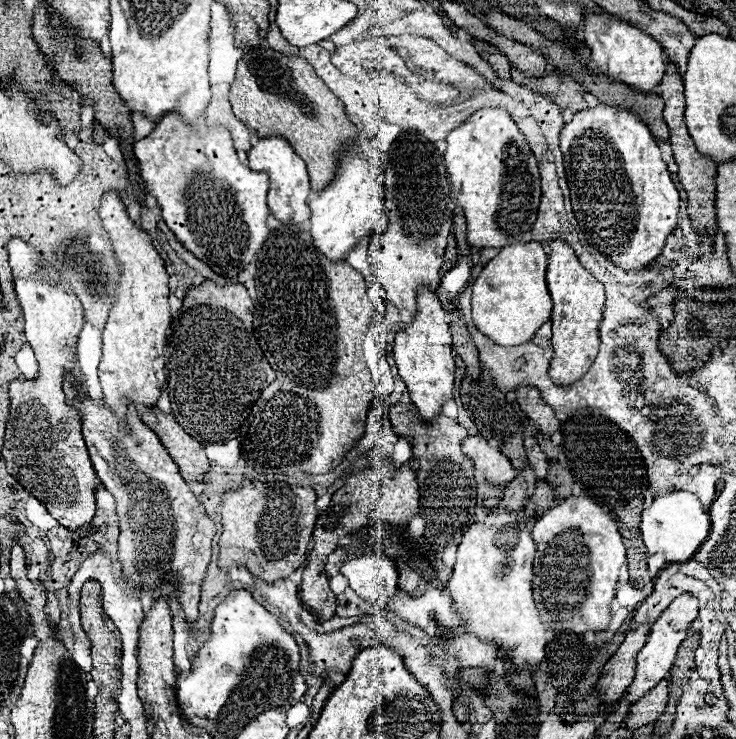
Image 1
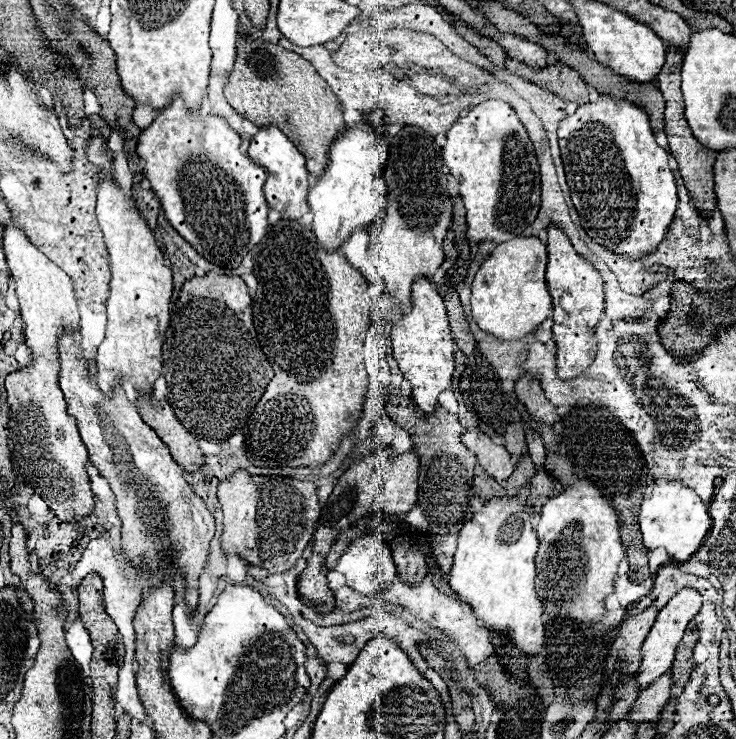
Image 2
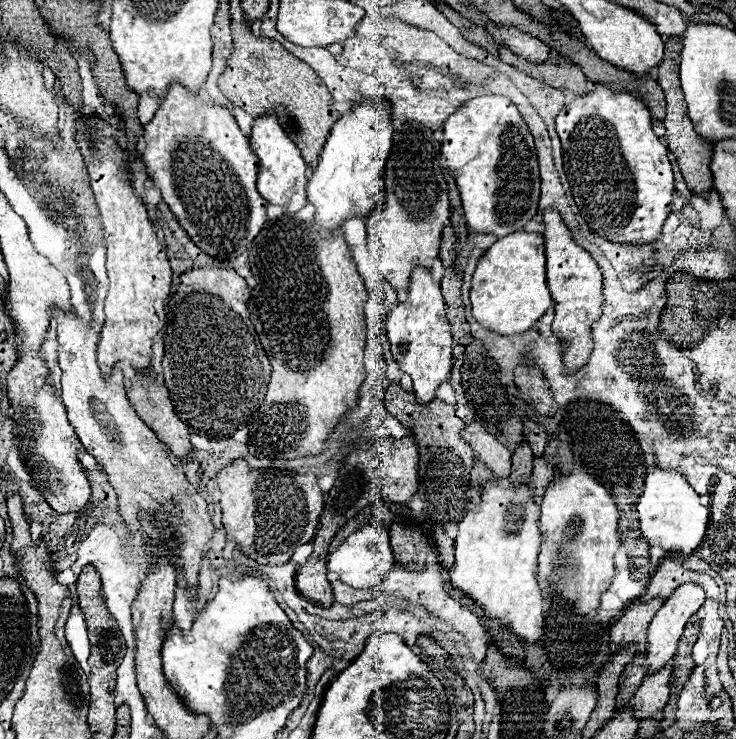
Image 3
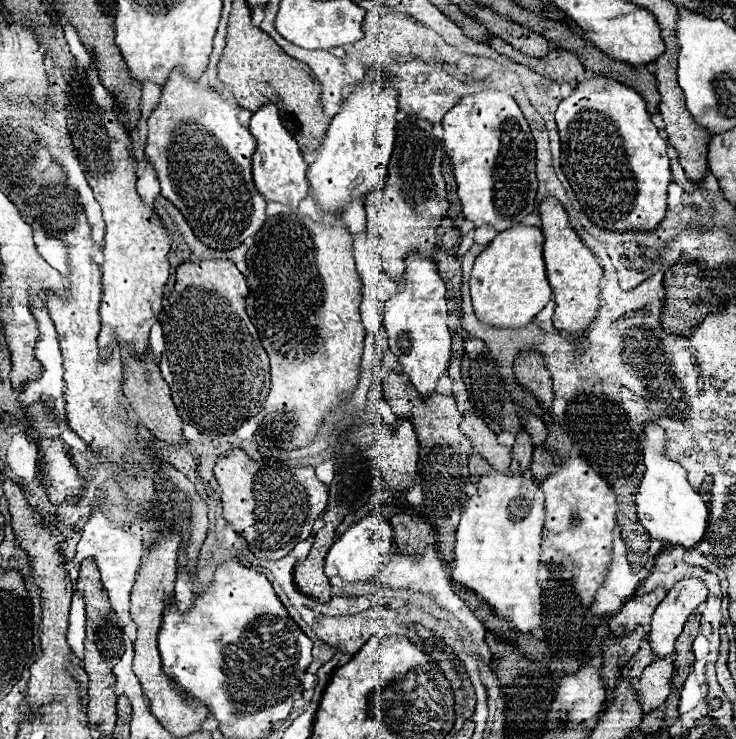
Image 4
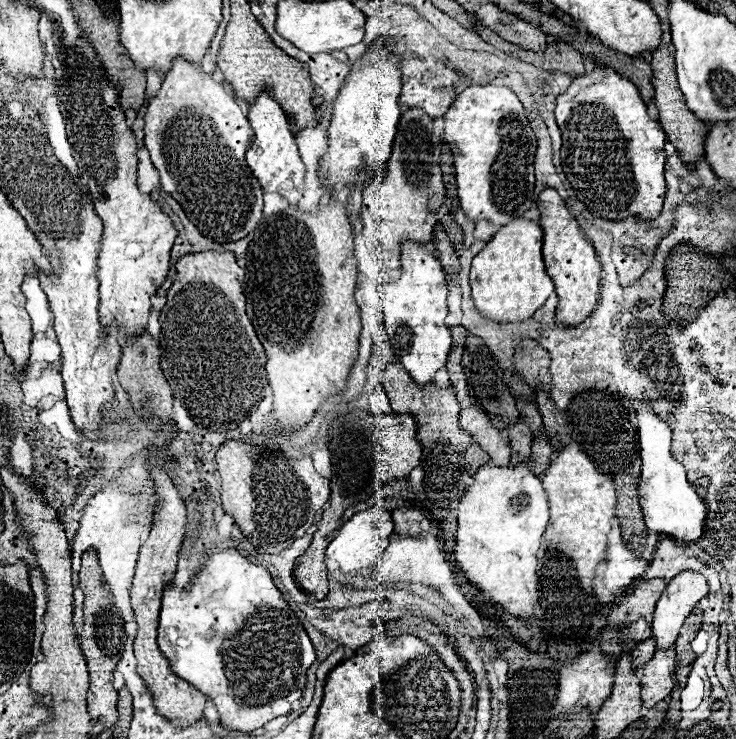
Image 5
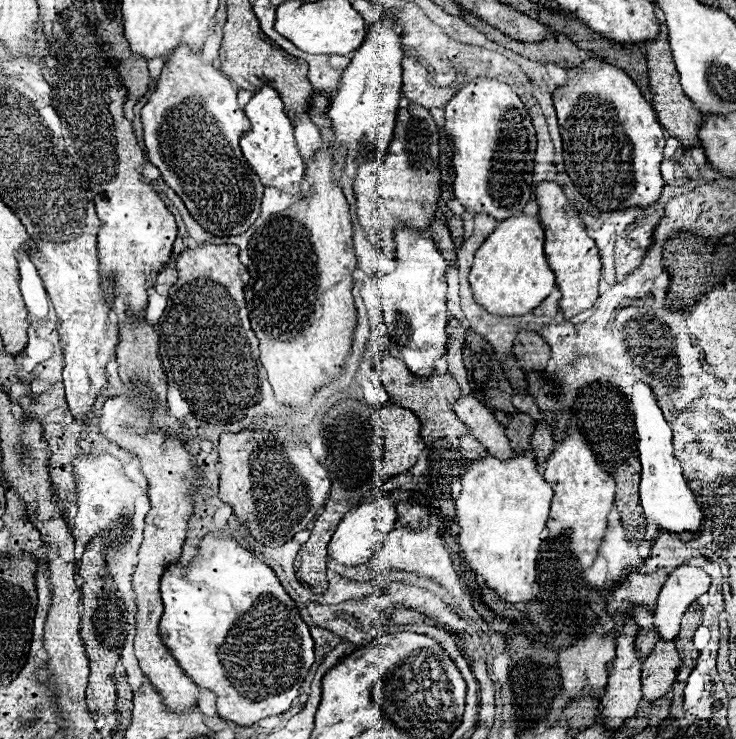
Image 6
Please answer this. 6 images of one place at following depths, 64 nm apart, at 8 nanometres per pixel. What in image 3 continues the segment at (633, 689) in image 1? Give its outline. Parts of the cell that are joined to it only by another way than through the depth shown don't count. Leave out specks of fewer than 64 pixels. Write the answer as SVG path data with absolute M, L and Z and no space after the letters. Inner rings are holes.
M686 582L682 586L678 586L672 596L668 596L662 604L662 608L656 612L654 620L650 622L650 628L648 628L648 660L646 660L646 666L648 666L648 672L654 672L654 668L662 668L664 664L668 664L672 660L672 656L676 654L676 644L684 632L684 626L686 622L690 620L692 614L698 612L698 608L704 604L706 600L706 592L702 590L700 584L694 584L694 582Z

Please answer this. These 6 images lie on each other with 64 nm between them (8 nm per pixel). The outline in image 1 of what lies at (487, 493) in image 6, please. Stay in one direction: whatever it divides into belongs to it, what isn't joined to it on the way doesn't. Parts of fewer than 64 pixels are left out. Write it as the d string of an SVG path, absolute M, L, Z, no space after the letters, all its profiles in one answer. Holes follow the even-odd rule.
M496 508L464 532L454 572L448 580L450 596L456 610L462 612L466 628L478 638L490 640L496 650L504 650L518 668L540 666L546 656L546 630L532 598L534 554L536 544L526 526L526 516Z

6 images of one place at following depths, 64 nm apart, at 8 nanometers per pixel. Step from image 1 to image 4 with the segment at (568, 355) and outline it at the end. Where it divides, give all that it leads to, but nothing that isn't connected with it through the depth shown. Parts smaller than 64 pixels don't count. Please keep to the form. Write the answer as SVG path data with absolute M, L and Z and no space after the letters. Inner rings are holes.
M546 198L540 202L542 216L542 232L544 232L544 262L548 280L554 292L556 310L554 310L554 328L574 334L580 332L598 312L600 308L600 280L602 266L590 248L580 240L576 230L568 222L568 214L564 206L556 198Z

